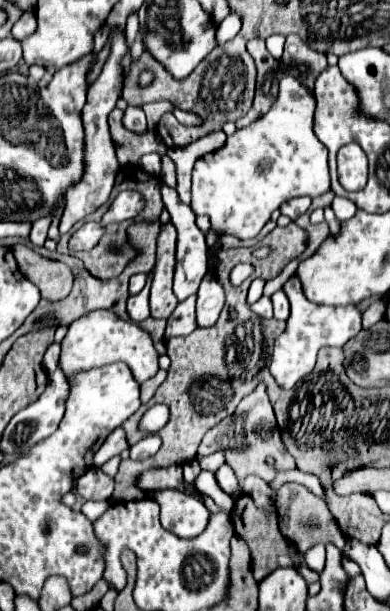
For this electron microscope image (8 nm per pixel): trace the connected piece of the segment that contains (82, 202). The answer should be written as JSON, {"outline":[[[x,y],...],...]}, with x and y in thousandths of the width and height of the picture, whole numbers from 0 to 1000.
{"outline":[[[305,47],[305,54],[285,54],[285,87],[264,106],[259,123],[233,136],[228,152],[223,152],[223,172],[213,175],[208,183],[213,205],[218,205],[218,221],[223,221],[223,227],[218,227],[218,234],[223,234],[223,241],[218,241],[218,280],[213,280],[208,296],[197,303],[187,303],[172,316],[172,336],[167,336],[156,365],[151,365],[156,385],[167,385],[197,362],[218,358],[223,352],[249,345],[259,336],[269,336],[279,319],[285,319],[290,296],[295,296],[295,286],[300,286],[310,270],[295,257],[274,191],[295,178],[300,162],[310,159],[310,142],[315,142],[315,129],[321,129],[310,97],[326,90],[326,83],[331,83],[331,74],[321,67],[321,51]]]}

